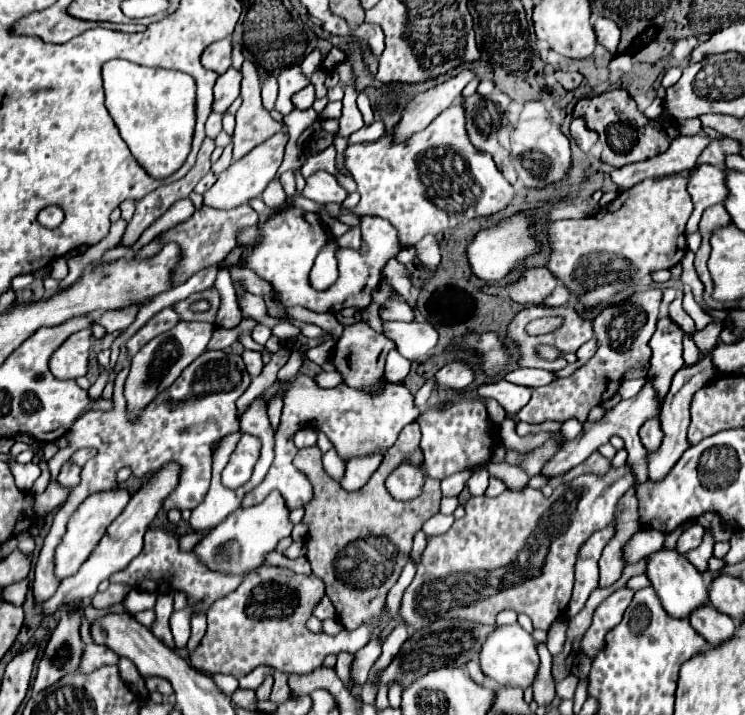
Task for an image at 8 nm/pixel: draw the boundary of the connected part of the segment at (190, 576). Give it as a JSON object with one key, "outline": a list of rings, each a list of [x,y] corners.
{"outline":[[[149,529],[145,533],[145,545],[143,551],[119,573],[111,575],[111,583],[125,583],[131,587],[147,587],[143,591],[181,591],[187,595],[187,609],[191,609],[191,615],[205,613],[215,599],[223,599],[223,595],[229,595],[239,587],[237,575],[223,575],[209,571],[199,563],[199,559],[193,553],[181,553],[177,549],[177,537],[163,531],[163,529]]]}

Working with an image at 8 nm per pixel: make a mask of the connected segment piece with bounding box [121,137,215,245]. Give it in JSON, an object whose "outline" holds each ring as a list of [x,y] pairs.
{"outline":[[[205,139],[201,149],[199,149],[199,155],[197,155],[197,161],[193,165],[193,169],[179,181],[175,183],[169,183],[169,185],[163,185],[163,187],[157,187],[155,191],[151,191],[149,195],[145,195],[139,203],[137,203],[137,211],[133,215],[133,219],[129,221],[127,225],[127,231],[121,239],[123,245],[133,245],[139,235],[153,223],[157,221],[175,201],[179,199],[185,199],[191,195],[193,187],[199,183],[199,179],[203,175],[209,173],[211,169],[211,163],[209,163],[209,157],[215,149],[215,141],[213,139]]]}

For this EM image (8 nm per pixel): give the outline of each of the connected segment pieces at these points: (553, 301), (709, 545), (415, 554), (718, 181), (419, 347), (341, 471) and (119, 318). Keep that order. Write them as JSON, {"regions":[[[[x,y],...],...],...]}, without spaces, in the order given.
{"regions":[[[[557,285],[553,293],[546,297],[543,303],[548,307],[566,306],[572,297],[573,294],[566,287]]],[[[705,535],[703,537],[703,543],[697,549],[689,551],[685,557],[701,571],[701,575],[707,575],[707,571],[709,571],[709,565],[707,563],[709,563],[711,555],[713,555],[713,539],[709,535]]],[[[417,531],[417,533],[415,533],[415,539],[413,539],[413,551],[411,551],[411,557],[413,557],[417,563],[419,563],[419,557],[421,557],[425,545],[427,545],[425,533],[423,533],[423,531]]],[[[703,163],[703,167],[695,167],[687,177],[687,191],[695,203],[695,213],[687,221],[687,231],[697,231],[697,223],[701,213],[715,203],[723,203],[727,197],[725,187],[725,171],[721,167],[713,167]]],[[[429,321],[423,323],[390,322],[384,334],[397,345],[397,351],[415,363],[425,363],[437,343],[437,331]]],[[[335,449],[323,453],[323,467],[335,481],[341,481],[345,475],[345,461],[337,455]]],[[[139,305],[139,307],[127,307],[127,311],[105,311],[105,313],[101,315],[99,323],[101,323],[109,333],[113,333],[113,331],[117,331],[117,329],[127,329],[127,327],[135,321],[139,309],[141,309],[141,305]]]]}

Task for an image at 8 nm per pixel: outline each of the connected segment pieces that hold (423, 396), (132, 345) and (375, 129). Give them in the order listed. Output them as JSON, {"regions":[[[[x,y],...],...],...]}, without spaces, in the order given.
{"regions":[[[[431,379],[431,381],[427,381],[427,383],[415,393],[415,401],[417,401],[417,407],[419,407],[419,409],[425,407],[427,399],[433,395],[435,389],[437,389],[437,383],[435,383],[435,379]]],[[[165,307],[161,309],[157,315],[153,315],[129,341],[127,341],[127,351],[129,355],[135,355],[139,351],[139,347],[143,347],[149,339],[157,337],[159,333],[169,331],[171,327],[175,327],[179,323],[179,315],[175,315],[173,307]]],[[[373,121],[371,125],[365,125],[357,133],[353,133],[349,137],[349,143],[357,143],[357,141],[377,141],[383,133],[385,133],[385,125],[381,121]]]]}

